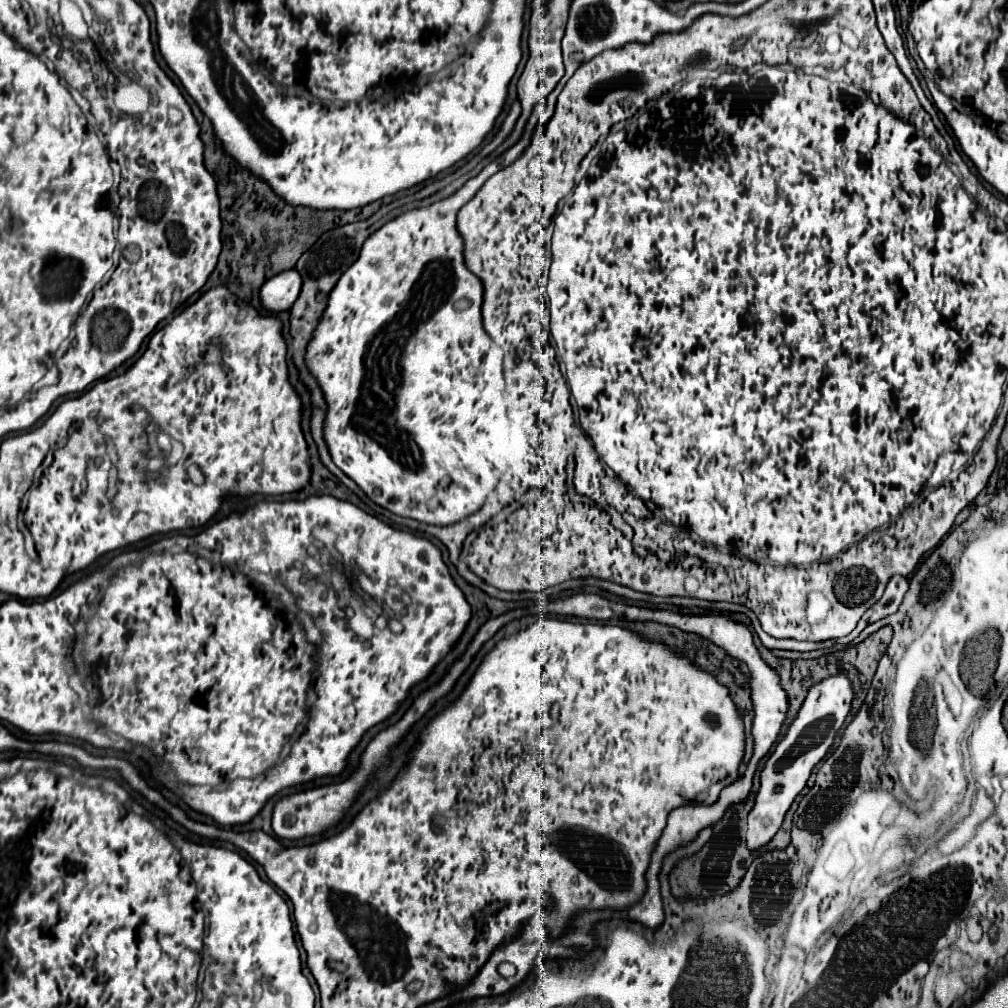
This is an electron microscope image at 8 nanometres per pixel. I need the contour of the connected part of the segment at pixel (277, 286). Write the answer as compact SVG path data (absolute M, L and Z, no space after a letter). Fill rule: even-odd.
M286 270L276 274L276 278L270 278L260 288L260 304L268 312L284 312L290 310L290 306L296 302L302 288L302 278L296 270Z

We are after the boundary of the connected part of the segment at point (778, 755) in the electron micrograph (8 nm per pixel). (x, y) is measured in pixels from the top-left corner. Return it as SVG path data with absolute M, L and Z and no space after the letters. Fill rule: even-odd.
M844 674L830 676L812 690L808 690L808 696L796 716L796 720L790 724L786 736L782 742L778 742L774 754L768 758L764 770L760 772L760 790L756 794L754 808L748 814L748 848L758 850L760 846L768 844L772 836L780 830L784 814L792 806L794 798L804 790L814 766L826 756L830 750L836 732L842 728L848 712L850 712L850 702L854 698L852 684Z

